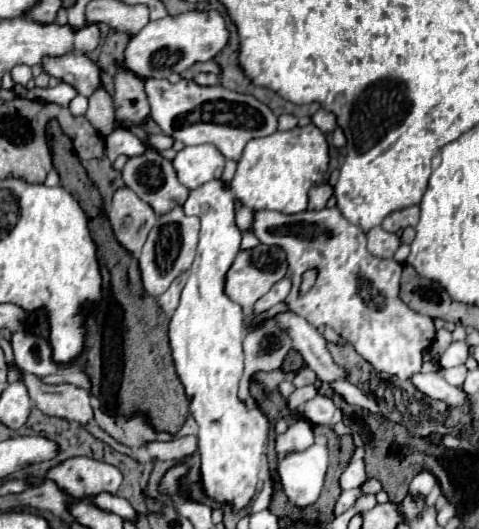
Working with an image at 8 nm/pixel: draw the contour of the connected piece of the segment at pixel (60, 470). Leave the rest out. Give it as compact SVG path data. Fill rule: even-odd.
M71 458L71 460L65 460L63 464L55 466L49 470L47 478L55 480L59 484L59 488L73 496L73 498L91 498L91 496L97 496L101 492L109 492L109 494L115 494L121 486L121 472L111 466L111 464L105 464L105 462L99 462L99 460L91 460L91 458Z

